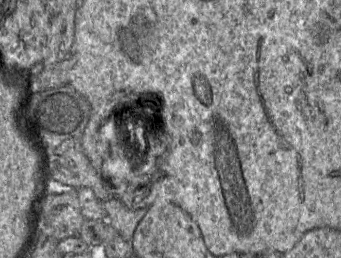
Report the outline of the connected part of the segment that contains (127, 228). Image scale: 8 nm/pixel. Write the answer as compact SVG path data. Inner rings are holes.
M117 197L103 201L103 207L107 212L107 221L125 241L132 239L138 223L148 210L148 208L129 209Z

